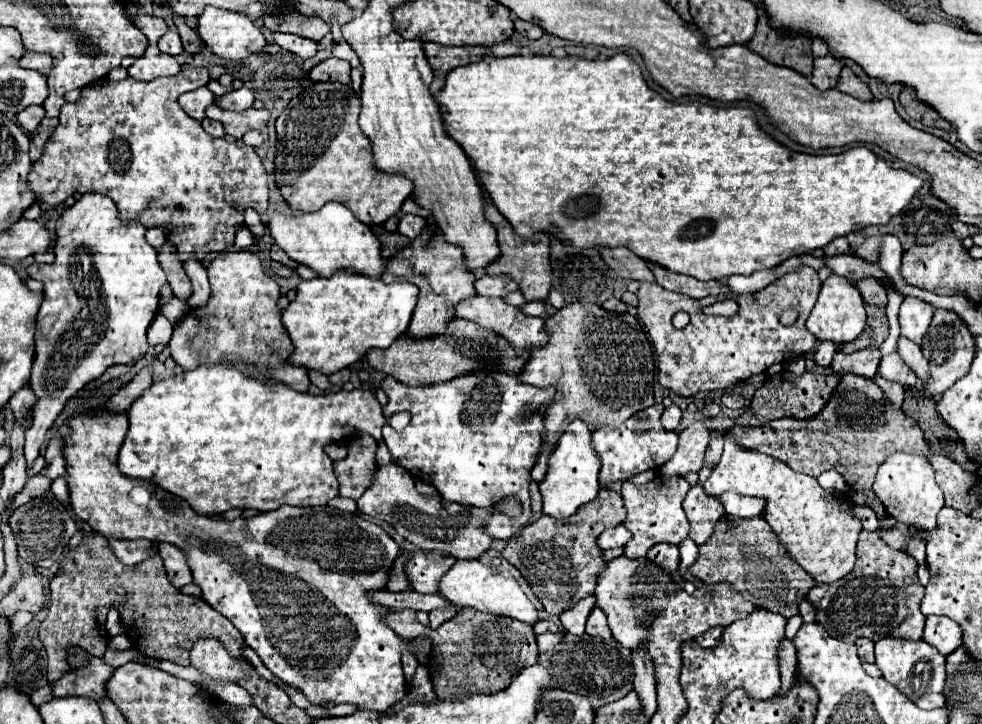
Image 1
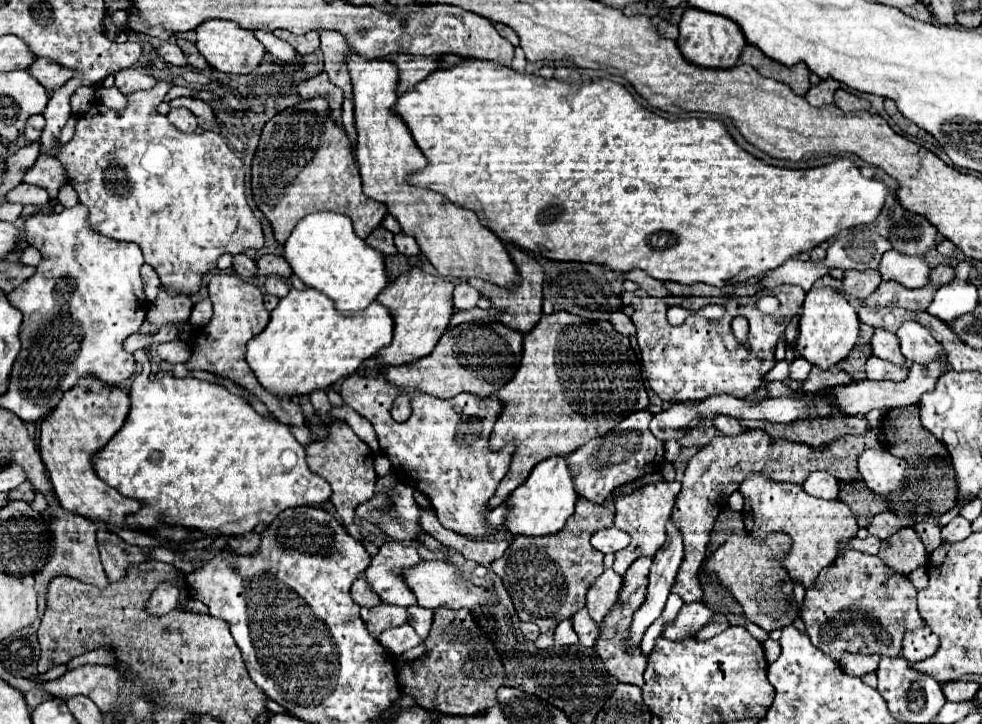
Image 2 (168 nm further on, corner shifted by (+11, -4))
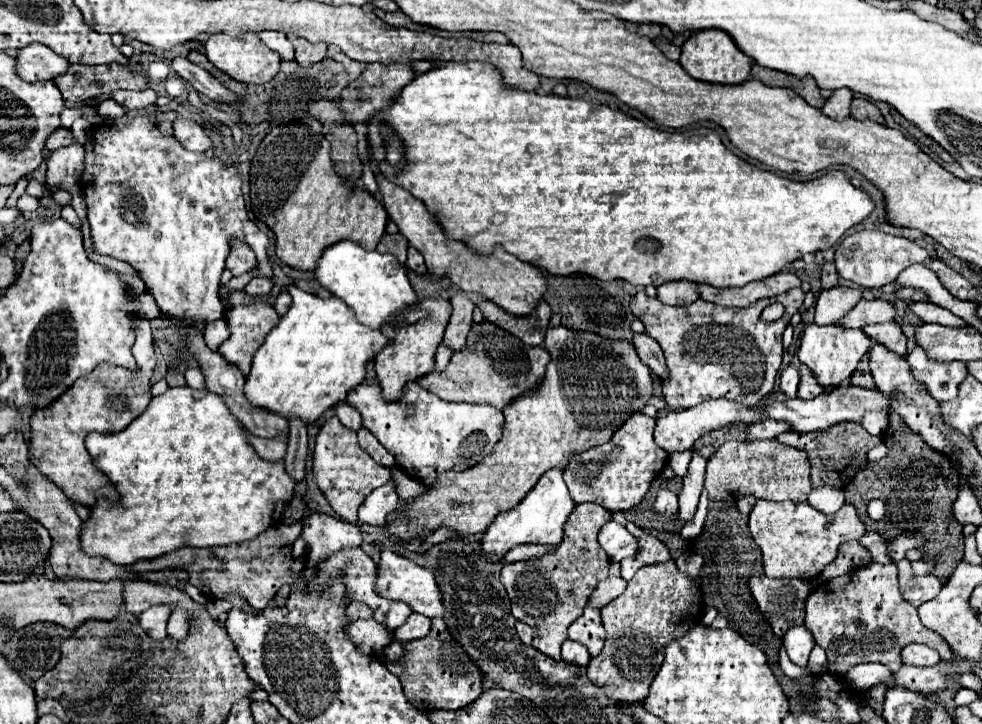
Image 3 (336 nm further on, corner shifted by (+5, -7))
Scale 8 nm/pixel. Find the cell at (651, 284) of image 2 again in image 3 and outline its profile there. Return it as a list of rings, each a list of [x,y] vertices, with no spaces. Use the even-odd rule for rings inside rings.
[[[664,282],[656,290],[664,304],[690,304],[698,298],[698,286],[692,282]]]

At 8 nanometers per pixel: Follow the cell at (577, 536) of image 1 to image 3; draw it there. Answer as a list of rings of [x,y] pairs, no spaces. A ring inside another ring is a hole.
[[[578,504],[572,512],[572,516],[566,522],[566,530],[564,530],[564,540],[560,546],[556,546],[556,552],[550,552],[544,558],[536,558],[536,560],[524,560],[524,562],[512,562],[512,564],[504,564],[502,566],[502,584],[512,600],[512,614],[516,620],[528,624],[534,630],[534,640],[532,646],[540,652],[544,652],[546,656],[560,660],[560,646],[562,642],[568,638],[566,630],[568,626],[580,618],[580,614],[584,612],[584,606],[588,602],[590,592],[596,588],[596,584],[604,578],[608,578],[608,566],[610,566],[610,558],[604,554],[604,550],[598,544],[598,532],[600,528],[612,520],[612,514],[598,506],[598,504]]]

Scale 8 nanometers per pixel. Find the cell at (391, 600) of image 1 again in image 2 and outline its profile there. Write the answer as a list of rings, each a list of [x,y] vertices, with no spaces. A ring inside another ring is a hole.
[[[376,605],[374,609],[362,607],[360,617],[366,625],[366,631],[378,639],[382,631],[390,627],[400,627],[406,623],[406,609],[396,607],[396,605]]]

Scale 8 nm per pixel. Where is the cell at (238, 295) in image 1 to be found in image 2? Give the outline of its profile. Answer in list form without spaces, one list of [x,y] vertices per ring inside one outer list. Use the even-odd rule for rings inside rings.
[[[216,273],[210,279],[210,283],[208,283],[208,293],[210,293],[210,301],[214,305],[214,317],[212,317],[212,321],[204,329],[196,329],[194,331],[192,347],[196,351],[192,351],[192,357],[186,363],[186,367],[188,369],[204,369],[204,371],[218,373],[222,377],[230,377],[232,381],[236,381],[238,385],[242,385],[244,389],[248,389],[252,395],[256,395],[270,409],[270,413],[280,423],[290,425],[298,443],[308,445],[310,443],[310,433],[308,433],[308,427],[306,427],[302,409],[298,405],[298,399],[278,399],[276,395],[272,395],[270,391],[266,391],[258,383],[258,379],[254,377],[254,373],[248,367],[248,363],[244,361],[246,343],[254,335],[258,335],[258,331],[262,331],[268,325],[268,321],[270,321],[270,313],[264,307],[264,295],[262,295],[262,291],[256,285],[250,285],[250,283],[242,281],[238,275]]]

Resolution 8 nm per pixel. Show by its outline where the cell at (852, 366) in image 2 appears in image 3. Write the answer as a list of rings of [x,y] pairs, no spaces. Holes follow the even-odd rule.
[[[858,368],[858,370],[852,374],[850,382],[852,382],[854,386],[864,386],[864,388],[872,388],[872,386],[874,386],[872,374],[870,374],[866,368]]]

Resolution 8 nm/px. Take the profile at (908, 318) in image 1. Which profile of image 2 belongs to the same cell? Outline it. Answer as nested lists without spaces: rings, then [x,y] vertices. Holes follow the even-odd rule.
[[[906,323],[898,329],[902,355],[908,363],[920,363],[924,369],[934,361],[944,361],[946,353],[938,341],[918,323]]]

